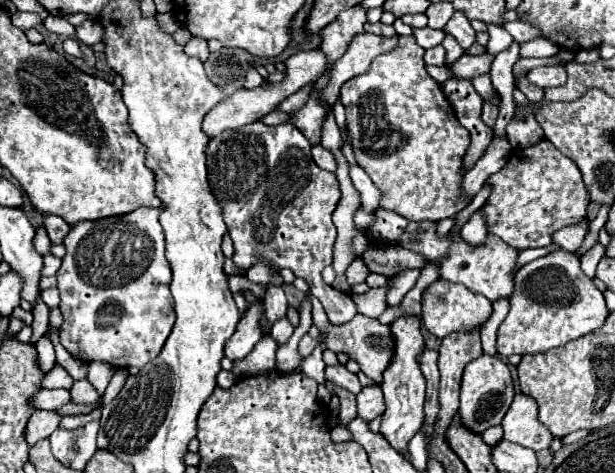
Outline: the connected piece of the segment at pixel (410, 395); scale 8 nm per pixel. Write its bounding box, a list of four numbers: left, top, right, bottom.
[381,317,425,455]

